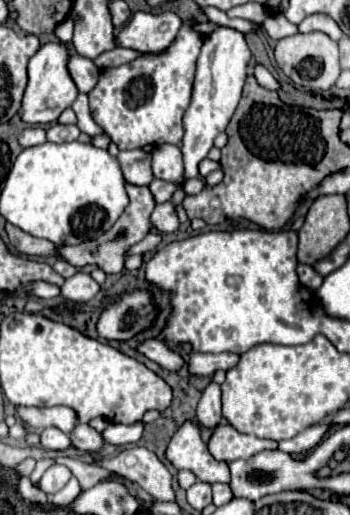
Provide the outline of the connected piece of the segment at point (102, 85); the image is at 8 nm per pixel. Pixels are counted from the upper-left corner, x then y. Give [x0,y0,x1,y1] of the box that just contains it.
[88,25,204,149]

